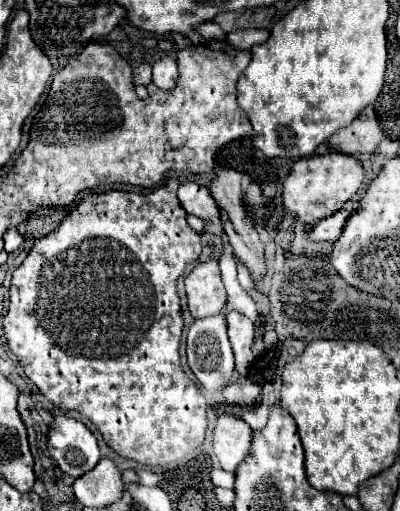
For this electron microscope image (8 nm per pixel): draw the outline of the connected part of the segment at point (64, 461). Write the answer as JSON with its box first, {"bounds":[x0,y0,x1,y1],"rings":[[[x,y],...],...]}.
{"bounds":[47,416,101,478],"rings":[[[55,416],[47,446],[57,466],[73,478],[87,474],[101,458],[91,430],[83,422],[65,416]]]}

